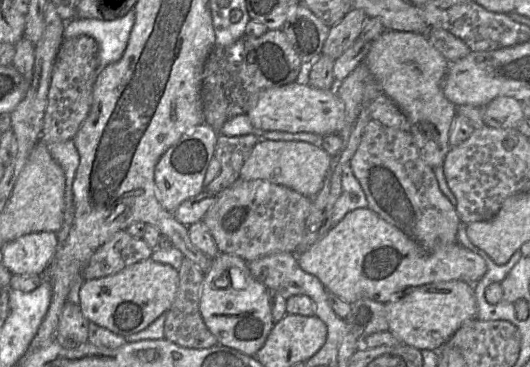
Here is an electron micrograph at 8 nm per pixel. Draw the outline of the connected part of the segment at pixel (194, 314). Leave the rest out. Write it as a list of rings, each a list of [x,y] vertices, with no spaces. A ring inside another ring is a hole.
[[[183,257],[178,269],[179,285],[175,299],[166,312],[164,338],[188,348],[209,348],[217,342],[216,337],[205,325],[199,311],[199,298],[204,272],[190,259]]]

